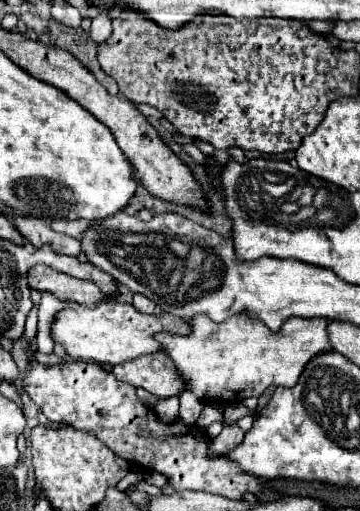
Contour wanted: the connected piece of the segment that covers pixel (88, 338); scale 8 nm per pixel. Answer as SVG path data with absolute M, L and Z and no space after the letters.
M117 300L89 304L89 306L67 302L67 308L59 312L59 316L53 322L53 340L61 342L65 346L67 356L73 360L87 360L87 362L115 366L129 362L137 356L161 350L161 344L155 340L155 334L163 330L185 336L189 332L189 322L171 314L161 314L161 316L141 314L131 304Z

